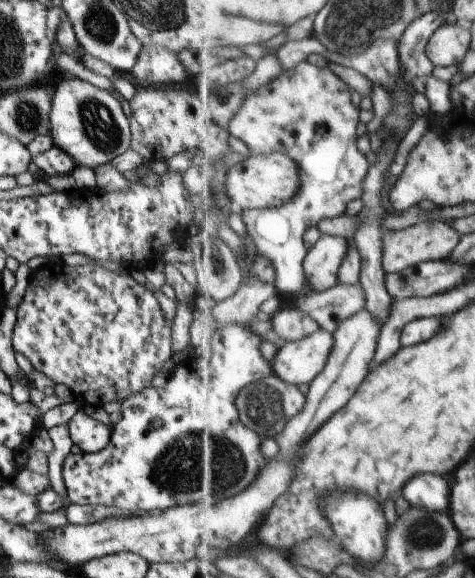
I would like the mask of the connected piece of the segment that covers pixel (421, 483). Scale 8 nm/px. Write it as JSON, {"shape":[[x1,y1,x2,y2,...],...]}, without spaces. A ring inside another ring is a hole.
{"shape":[[418,474,410,486,406,486,405,498,416,508,428,509,428,512,450,513,450,500,453,500,450,482,444,476,436,474]]}

